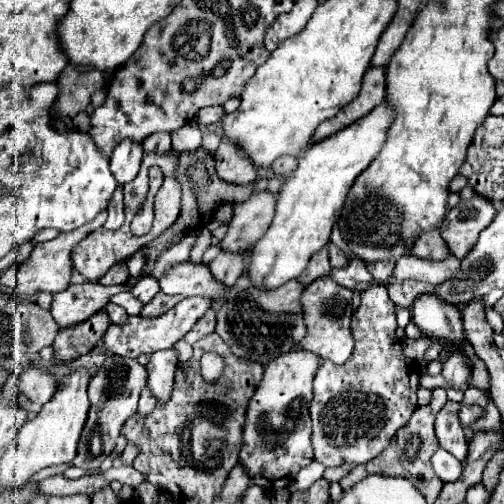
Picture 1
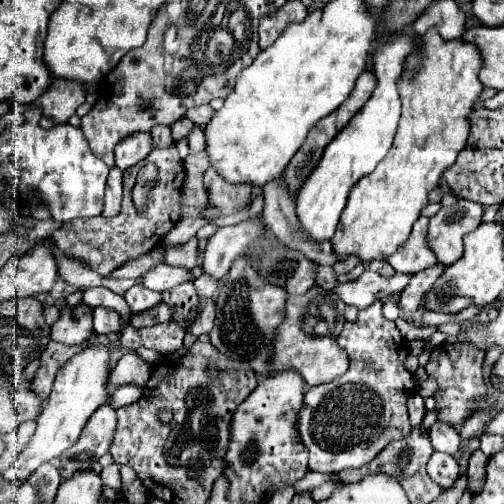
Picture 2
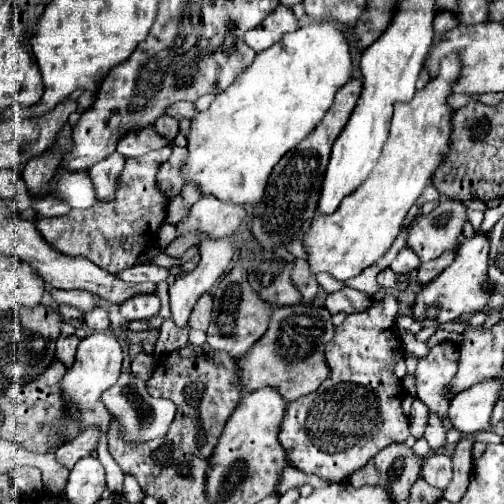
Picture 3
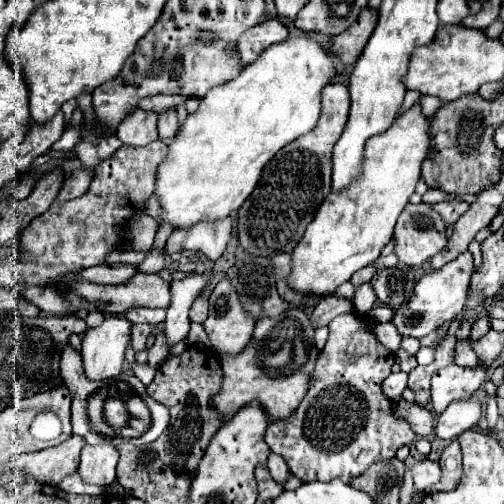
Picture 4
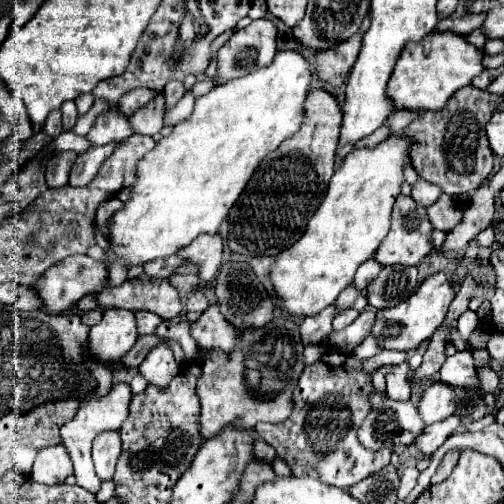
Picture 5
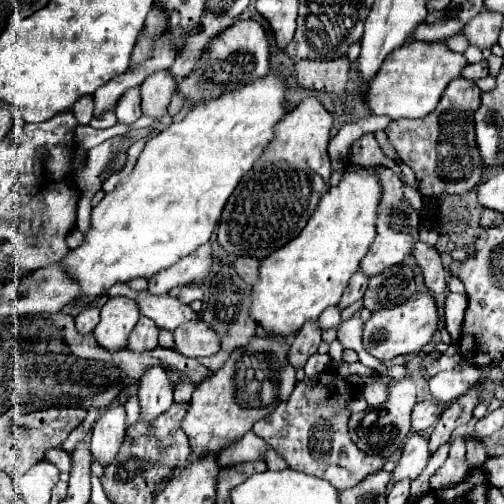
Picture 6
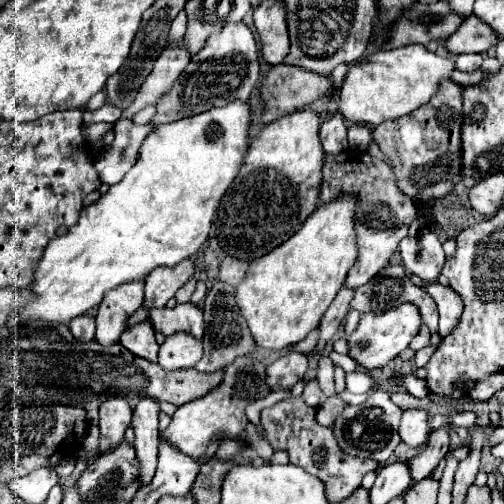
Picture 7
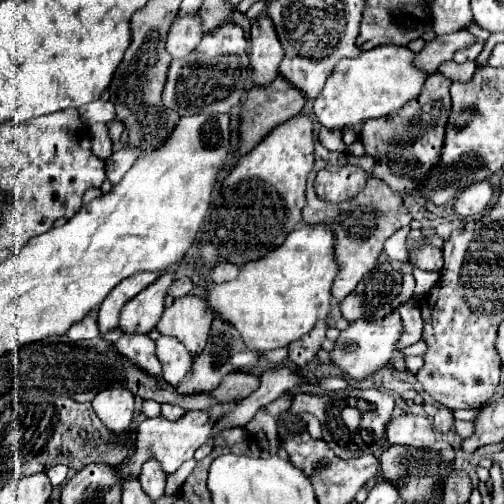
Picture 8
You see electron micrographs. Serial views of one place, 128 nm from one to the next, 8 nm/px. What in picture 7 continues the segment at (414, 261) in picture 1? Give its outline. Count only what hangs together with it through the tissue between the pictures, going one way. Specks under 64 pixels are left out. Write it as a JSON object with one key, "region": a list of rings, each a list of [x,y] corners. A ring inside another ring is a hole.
{"region":[[[288,350],[282,358],[272,362],[268,366],[268,384],[272,388],[292,388],[300,378],[304,378],[308,370],[308,354],[306,352],[296,352]]]}

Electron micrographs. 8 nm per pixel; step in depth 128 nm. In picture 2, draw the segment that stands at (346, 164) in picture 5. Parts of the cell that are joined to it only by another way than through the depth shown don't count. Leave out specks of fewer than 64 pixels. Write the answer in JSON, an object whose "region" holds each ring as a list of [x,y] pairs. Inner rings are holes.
{"region":[[[432,26],[424,36],[420,36],[418,50],[408,56],[404,66],[404,76],[400,78],[400,100],[402,100],[402,118],[398,124],[398,132],[392,148],[384,156],[384,160],[376,166],[374,172],[356,182],[348,196],[348,204],[340,216],[340,224],[332,238],[334,252],[338,258],[348,254],[356,254],[362,262],[386,260],[394,254],[410,236],[414,222],[420,218],[422,208],[426,208],[428,194],[440,184],[442,174],[450,168],[458,154],[466,148],[466,140],[470,134],[470,112],[476,108],[484,86],[478,80],[478,72],[482,66],[482,52],[476,44],[470,44],[462,38],[444,40],[438,34],[438,28]]]}

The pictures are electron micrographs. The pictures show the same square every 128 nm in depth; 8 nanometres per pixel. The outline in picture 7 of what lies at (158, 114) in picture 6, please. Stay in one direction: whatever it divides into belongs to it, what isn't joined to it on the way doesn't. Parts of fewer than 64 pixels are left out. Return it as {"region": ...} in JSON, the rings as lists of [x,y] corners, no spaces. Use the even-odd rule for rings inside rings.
{"region":[[[182,42],[168,46],[154,62],[152,72],[148,74],[148,78],[144,80],[144,84],[140,86],[134,102],[124,110],[124,116],[134,116],[138,110],[156,104],[178,80],[178,76],[182,74],[182,70],[188,64],[188,52],[184,52]]]}

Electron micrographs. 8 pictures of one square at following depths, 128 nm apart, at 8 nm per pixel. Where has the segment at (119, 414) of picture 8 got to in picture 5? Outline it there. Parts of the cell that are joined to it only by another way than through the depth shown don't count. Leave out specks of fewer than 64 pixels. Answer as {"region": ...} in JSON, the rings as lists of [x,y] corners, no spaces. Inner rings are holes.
{"region":[[[104,432],[94,438],[92,444],[92,460],[96,468],[96,476],[100,480],[112,480],[116,460],[122,452],[122,442],[118,432]]]}

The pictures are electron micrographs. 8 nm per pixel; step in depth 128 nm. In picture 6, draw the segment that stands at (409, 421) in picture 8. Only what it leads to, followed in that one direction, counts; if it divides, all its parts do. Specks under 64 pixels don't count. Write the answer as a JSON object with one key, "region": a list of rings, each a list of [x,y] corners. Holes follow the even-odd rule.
{"region":[[[424,400],[418,402],[412,410],[412,432],[426,432],[430,430],[438,418],[440,418],[440,408],[434,400]]]}

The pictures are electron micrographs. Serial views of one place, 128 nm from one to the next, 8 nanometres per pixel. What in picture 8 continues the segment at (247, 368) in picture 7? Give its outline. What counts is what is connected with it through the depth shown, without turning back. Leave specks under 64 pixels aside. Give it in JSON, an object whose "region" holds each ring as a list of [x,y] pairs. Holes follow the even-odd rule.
{"region":[[[226,402],[226,404],[214,404],[212,408],[206,408],[206,410],[186,410],[184,416],[180,416],[180,418],[174,420],[174,422],[170,422],[170,420],[166,420],[166,418],[162,418],[162,416],[142,420],[142,422],[138,424],[138,436],[136,436],[136,448],[138,448],[138,452],[136,452],[136,456],[132,456],[132,458],[124,460],[122,464],[118,464],[118,466],[116,466],[118,472],[122,474],[122,478],[128,478],[130,474],[138,476],[140,466],[142,466],[144,460],[148,460],[150,456],[154,456],[154,458],[160,462],[160,466],[162,466],[162,470],[164,470],[166,474],[176,472],[186,460],[194,458],[194,452],[196,452],[196,450],[212,436],[212,432],[216,430],[216,422],[218,422],[224,414],[232,412],[234,408],[236,408],[236,402]]]}

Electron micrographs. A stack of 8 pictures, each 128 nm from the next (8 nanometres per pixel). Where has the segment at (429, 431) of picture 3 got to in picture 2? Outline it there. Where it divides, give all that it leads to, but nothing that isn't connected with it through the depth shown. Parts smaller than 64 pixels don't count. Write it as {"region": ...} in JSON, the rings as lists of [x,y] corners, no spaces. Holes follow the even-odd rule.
{"region":[[[434,422],[432,428],[430,428],[430,440],[432,440],[432,446],[434,450],[438,452],[446,452],[446,454],[452,454],[456,456],[458,450],[460,450],[460,434],[456,432],[456,428],[448,422]]]}

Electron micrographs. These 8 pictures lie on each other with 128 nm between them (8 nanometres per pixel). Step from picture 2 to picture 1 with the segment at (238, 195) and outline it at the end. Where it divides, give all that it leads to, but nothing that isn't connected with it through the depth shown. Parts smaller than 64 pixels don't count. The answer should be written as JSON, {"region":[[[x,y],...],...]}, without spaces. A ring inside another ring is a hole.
{"region":[[[222,140],[216,150],[216,172],[222,180],[232,184],[250,184],[256,180],[254,162],[244,156],[246,152],[240,150],[238,144],[232,140]]]}

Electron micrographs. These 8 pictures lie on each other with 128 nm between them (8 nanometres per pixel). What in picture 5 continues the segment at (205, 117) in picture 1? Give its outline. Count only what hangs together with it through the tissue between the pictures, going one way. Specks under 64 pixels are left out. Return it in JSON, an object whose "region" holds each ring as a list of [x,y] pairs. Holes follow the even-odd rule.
{"region":[[[138,88],[138,90],[128,92],[126,96],[122,96],[118,110],[120,110],[122,114],[126,114],[126,116],[128,116],[128,112],[134,112],[136,108],[142,108],[144,104],[148,104],[148,102],[150,102],[150,100],[154,100],[156,96],[158,96],[158,92],[156,92],[156,90]]]}

